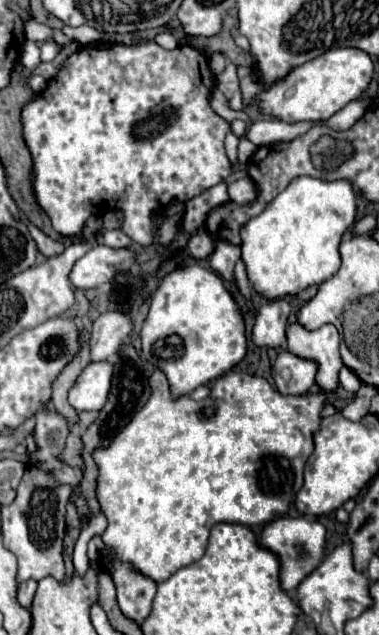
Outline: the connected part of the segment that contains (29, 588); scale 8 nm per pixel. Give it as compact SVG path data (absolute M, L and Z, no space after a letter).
M30 579L30 581L24 581L24 583L20 583L18 585L18 605L22 605L22 607L28 607L30 605L30 601L32 601L32 597L34 597L34 593L36 593L36 583Z

